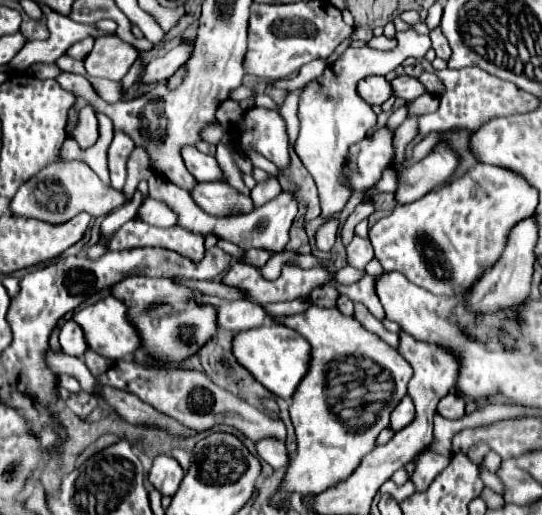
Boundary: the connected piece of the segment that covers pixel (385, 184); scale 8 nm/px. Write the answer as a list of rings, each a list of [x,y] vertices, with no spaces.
[[[387,168],[382,173],[380,180],[370,189],[367,189],[364,197],[372,198],[376,193],[394,193],[398,187],[397,174],[392,168]]]

